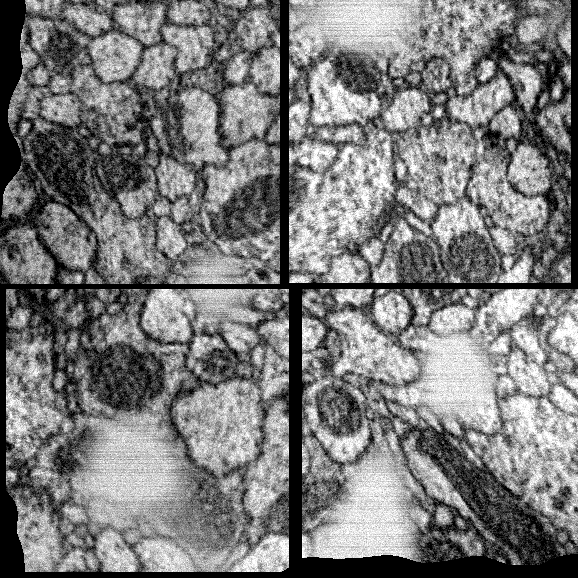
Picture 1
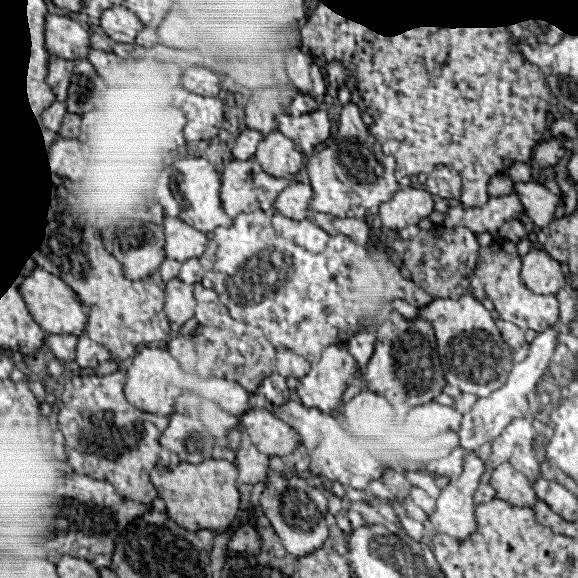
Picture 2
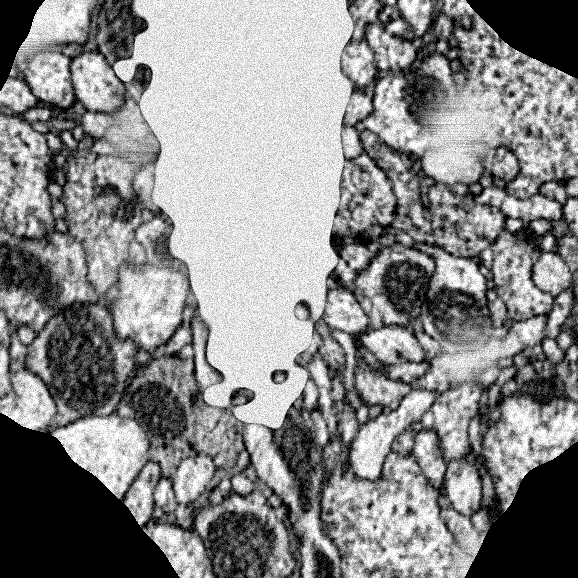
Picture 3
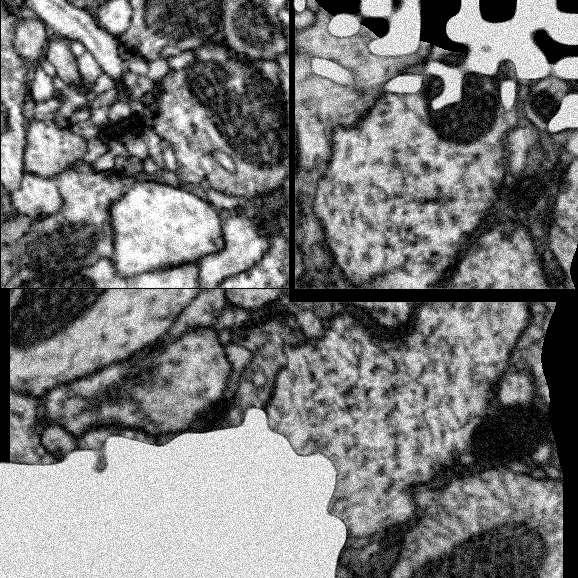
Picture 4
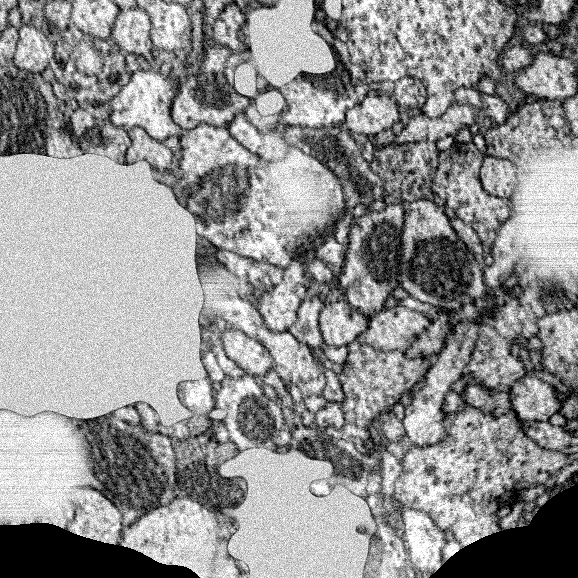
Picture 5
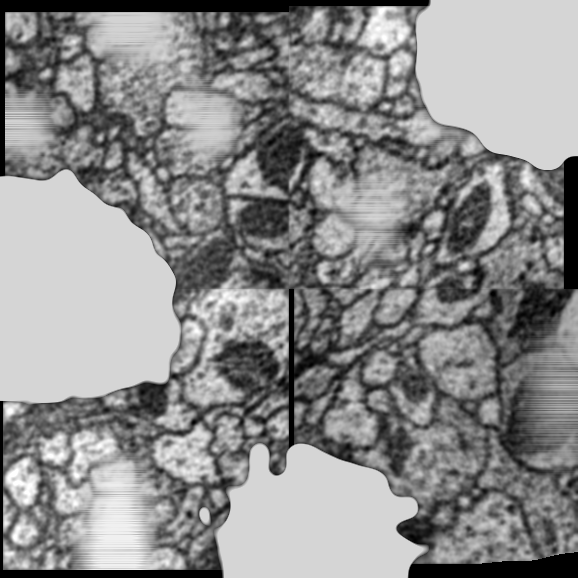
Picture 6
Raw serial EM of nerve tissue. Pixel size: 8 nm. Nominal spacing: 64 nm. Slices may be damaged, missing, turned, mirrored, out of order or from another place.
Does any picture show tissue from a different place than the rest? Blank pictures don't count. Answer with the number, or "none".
4

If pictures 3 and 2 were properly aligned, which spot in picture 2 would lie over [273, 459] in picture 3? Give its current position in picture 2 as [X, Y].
[379, 570]

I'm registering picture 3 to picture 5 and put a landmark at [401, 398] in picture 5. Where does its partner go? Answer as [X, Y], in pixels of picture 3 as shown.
[371, 412]

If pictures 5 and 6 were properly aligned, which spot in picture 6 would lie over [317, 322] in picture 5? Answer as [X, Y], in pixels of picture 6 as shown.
[334, 263]

